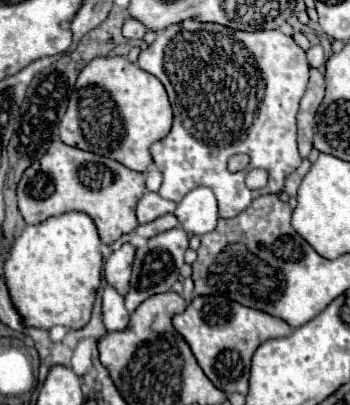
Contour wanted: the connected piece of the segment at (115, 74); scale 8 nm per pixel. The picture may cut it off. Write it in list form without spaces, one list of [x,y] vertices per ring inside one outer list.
[[[95,57],[77,77],[75,91],[69,97],[67,113],[59,125],[61,141],[83,151],[115,159],[125,167],[145,173],[151,163],[151,143],[163,139],[171,129],[171,103],[157,77],[145,73],[127,57]]]

